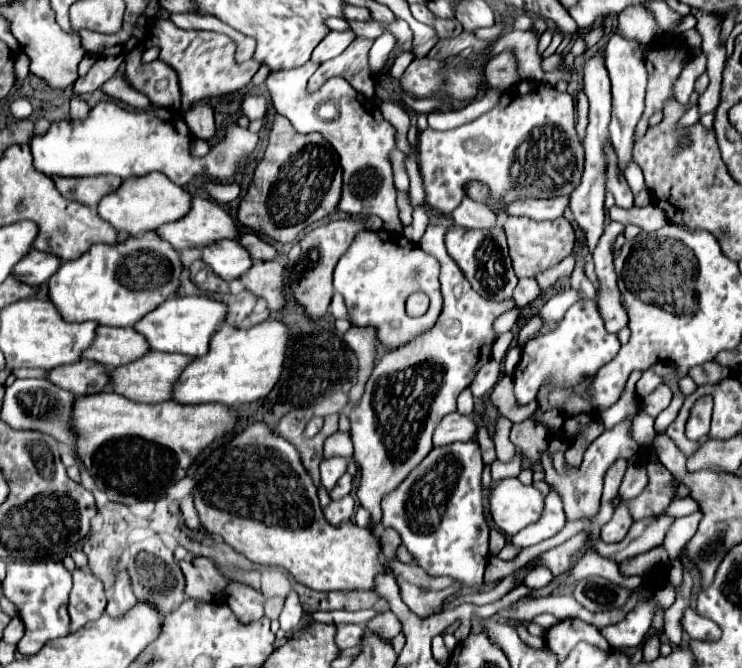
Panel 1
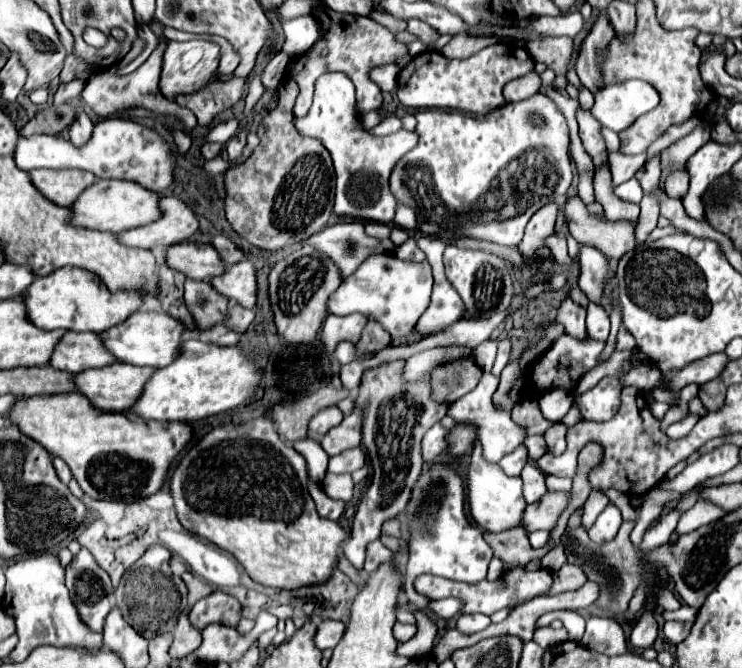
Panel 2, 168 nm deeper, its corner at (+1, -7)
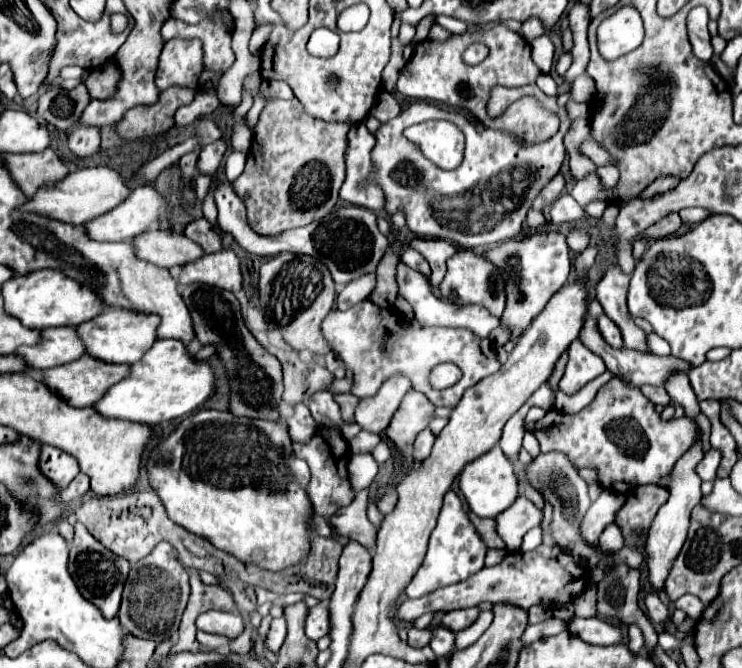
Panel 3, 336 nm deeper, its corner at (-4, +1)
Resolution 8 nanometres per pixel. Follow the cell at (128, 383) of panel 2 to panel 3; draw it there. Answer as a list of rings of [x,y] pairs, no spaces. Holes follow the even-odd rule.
[[[82,355],[80,359],[54,367],[54,369],[46,369],[42,371],[42,383],[50,387],[52,393],[58,393],[62,399],[66,399],[66,403],[70,403],[72,407],[92,407],[94,401],[98,401],[98,397],[102,397],[102,393],[118,383],[124,375],[126,375],[128,365],[114,365],[114,363],[104,363],[98,361],[94,357]]]

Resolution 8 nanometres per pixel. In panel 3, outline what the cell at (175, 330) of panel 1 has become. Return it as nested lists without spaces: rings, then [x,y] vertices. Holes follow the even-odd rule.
[[[106,309],[94,319],[82,323],[76,327],[76,335],[80,337],[86,355],[100,359],[104,363],[122,363],[122,365],[132,365],[150,349],[150,343],[156,341],[156,327],[158,327],[158,317],[156,315],[142,315],[126,309]]]

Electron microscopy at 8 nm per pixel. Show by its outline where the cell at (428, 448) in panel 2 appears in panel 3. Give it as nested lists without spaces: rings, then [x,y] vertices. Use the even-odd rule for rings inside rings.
[[[424,429],[424,431],[420,431],[416,435],[416,441],[412,445],[412,457],[414,457],[414,461],[424,461],[430,455],[434,439],[436,437],[430,433],[430,429]]]

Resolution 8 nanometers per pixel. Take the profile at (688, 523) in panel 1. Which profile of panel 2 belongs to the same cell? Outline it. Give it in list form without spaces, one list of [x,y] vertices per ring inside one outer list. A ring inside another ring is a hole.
[[[703,501],[695,503],[689,511],[683,513],[683,517],[681,517],[675,533],[677,535],[687,535],[687,533],[691,533],[691,531],[695,531],[695,529],[699,529],[703,525],[709,525],[711,521],[715,521],[715,519],[719,519],[723,515],[725,515],[725,511],[717,509],[715,505],[707,505]]]

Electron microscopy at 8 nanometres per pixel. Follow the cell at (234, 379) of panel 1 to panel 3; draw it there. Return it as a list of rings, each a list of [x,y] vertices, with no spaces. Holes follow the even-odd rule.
[[[178,339],[156,341],[140,361],[130,365],[128,377],[112,385],[96,403],[94,409],[104,419],[122,419],[142,425],[158,425],[194,413],[214,391],[214,375],[206,363],[196,363],[190,351]]]

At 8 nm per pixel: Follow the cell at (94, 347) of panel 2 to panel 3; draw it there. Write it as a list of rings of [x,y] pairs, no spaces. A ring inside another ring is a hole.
[[[48,327],[40,331],[40,341],[36,345],[20,347],[16,355],[24,359],[30,371],[42,371],[82,357],[84,345],[78,341],[74,327]]]

